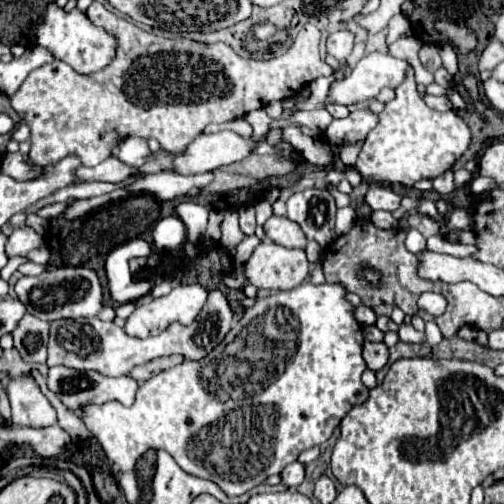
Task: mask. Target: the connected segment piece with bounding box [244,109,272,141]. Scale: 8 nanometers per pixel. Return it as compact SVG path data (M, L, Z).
M258 109L258 111L250 111L244 115L246 121L250 121L250 125L254 127L254 141L262 141L268 133L268 123L272 121L264 109Z

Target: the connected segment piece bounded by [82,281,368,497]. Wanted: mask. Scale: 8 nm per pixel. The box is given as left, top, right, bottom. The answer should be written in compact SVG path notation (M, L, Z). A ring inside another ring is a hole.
M304 281L296 289L278 291L274 295L262 297L262 299L256 301L254 307L246 309L246 313L242 315L242 319L238 319L232 325L232 329L224 337L224 341L218 347L214 347L204 359L200 359L200 361L184 361L184 363L180 363L180 365L176 365L176 367L172 367L168 371L162 371L162 373L154 375L148 381L144 381L138 387L136 401L134 401L132 407L124 407L118 401L110 401L110 403L104 403L104 405L88 405L88 407L84 407L82 419L84 419L86 427L92 431L92 435L98 439L98 443L102 445L102 449L104 449L108 461L110 461L112 473L118 479L118 483L132 487L130 481L134 479L134 485L136 485L134 465L136 465L138 457L142 453L146 453L148 449L164 449L164 451L168 451L174 457L174 461L186 473L190 473L194 477L208 479L208 481L214 481L228 497L236 497L236 495L242 495L242 493L250 491L252 487L260 485L266 477L280 473L288 463L296 461L302 451L306 451L306 449L310 449L314 445L326 443L330 439L332 431L342 421L342 417L354 405L362 405L366 401L366 397L368 397L368 387L360 381L360 375L366 369L366 363L362 359L362 343L364 343L362 327L354 319L354 307L344 299L344 295L346 295L346 289L342 285L330 285L330 283L312 285L312 283Z

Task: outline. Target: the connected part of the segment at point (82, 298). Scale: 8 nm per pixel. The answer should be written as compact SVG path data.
M58 267L44 271L36 277L20 277L14 285L18 299L26 305L26 311L44 321L96 317L102 309L102 285L98 275L86 267Z

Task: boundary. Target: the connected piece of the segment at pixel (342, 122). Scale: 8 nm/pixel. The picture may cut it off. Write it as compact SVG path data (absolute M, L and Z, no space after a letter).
M360 109L352 111L344 119L334 119L322 135L330 145L356 145L358 141L366 139L376 123L378 117L374 113L370 113L368 109Z

